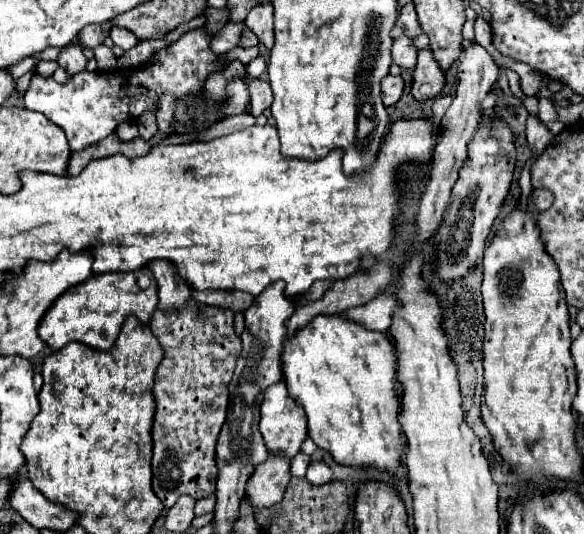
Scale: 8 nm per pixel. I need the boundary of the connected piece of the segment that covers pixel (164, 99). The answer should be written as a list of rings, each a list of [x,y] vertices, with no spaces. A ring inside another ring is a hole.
[[[197,28],[173,42],[169,52],[159,50],[147,64],[137,68],[111,70],[109,74],[81,72],[67,82],[55,82],[53,76],[41,76],[39,72],[33,72],[29,90],[23,96],[25,108],[45,114],[53,124],[63,128],[71,150],[85,150],[97,144],[99,140],[113,134],[121,122],[137,120],[139,114],[157,104],[159,110],[155,116],[159,130],[169,132],[175,116],[175,102],[179,98],[185,100],[199,96],[205,78],[211,72],[225,68],[225,64],[219,64],[219,56],[211,52],[209,42],[211,36],[203,28]]]

